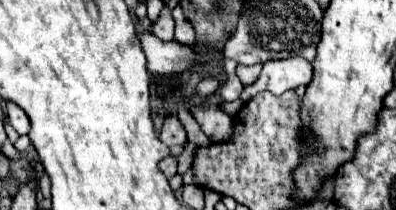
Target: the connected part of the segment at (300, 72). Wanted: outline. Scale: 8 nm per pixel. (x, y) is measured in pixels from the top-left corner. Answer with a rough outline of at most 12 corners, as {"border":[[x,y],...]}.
{"border":[[302,57],[264,63],[242,101],[262,91],[284,91],[312,81],[312,63]]}

